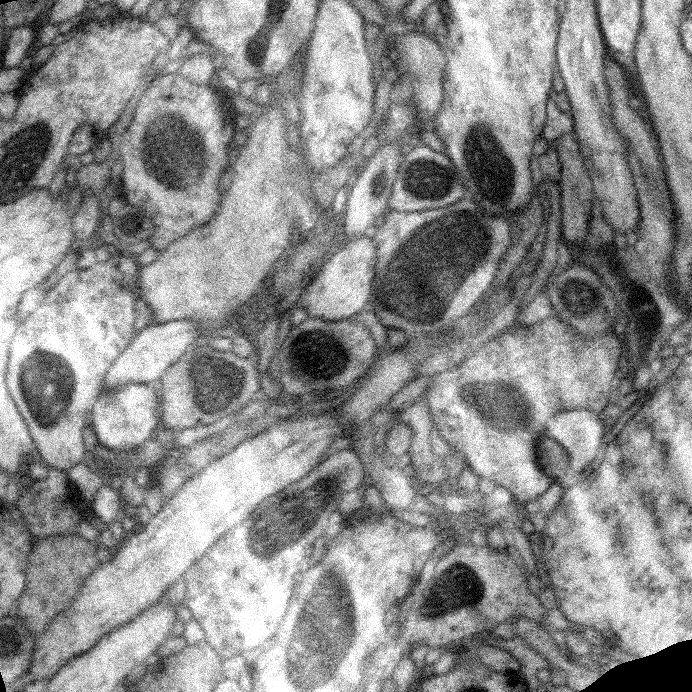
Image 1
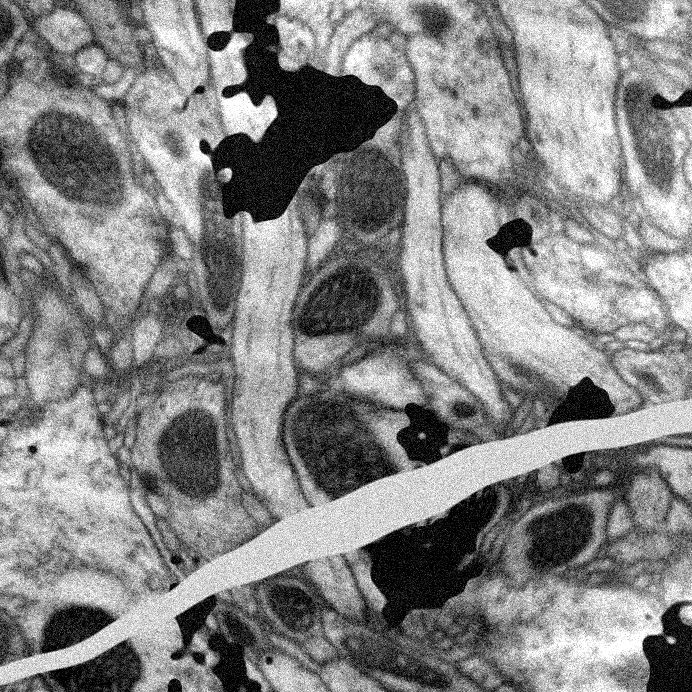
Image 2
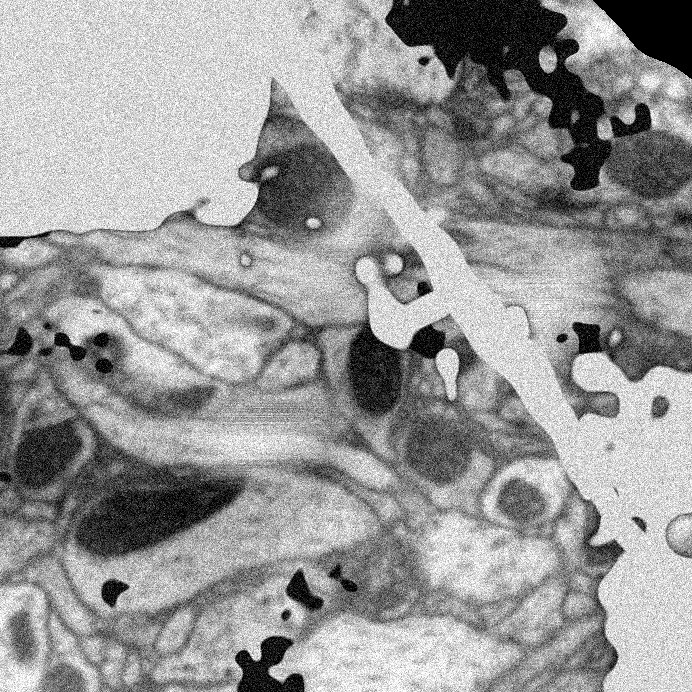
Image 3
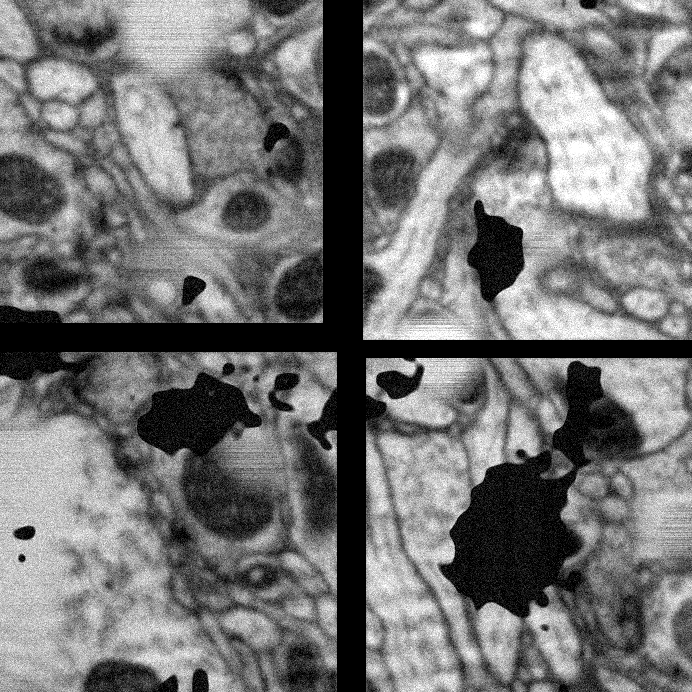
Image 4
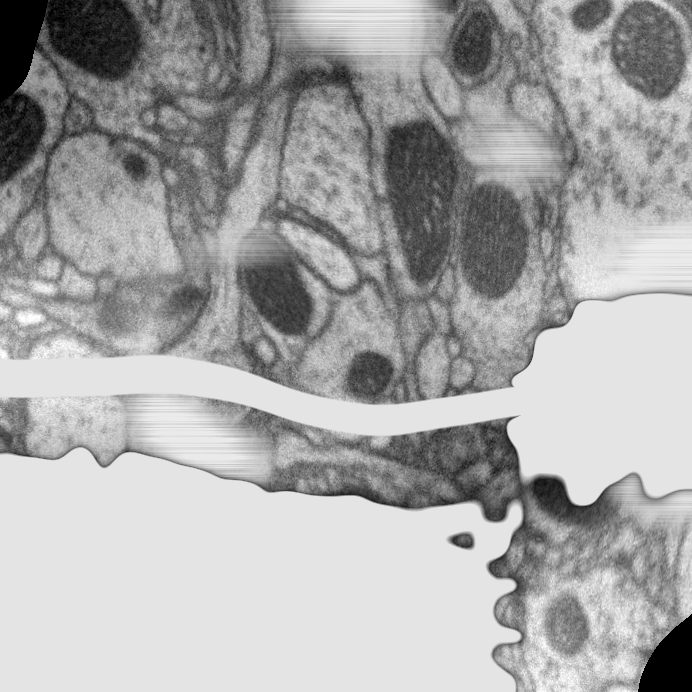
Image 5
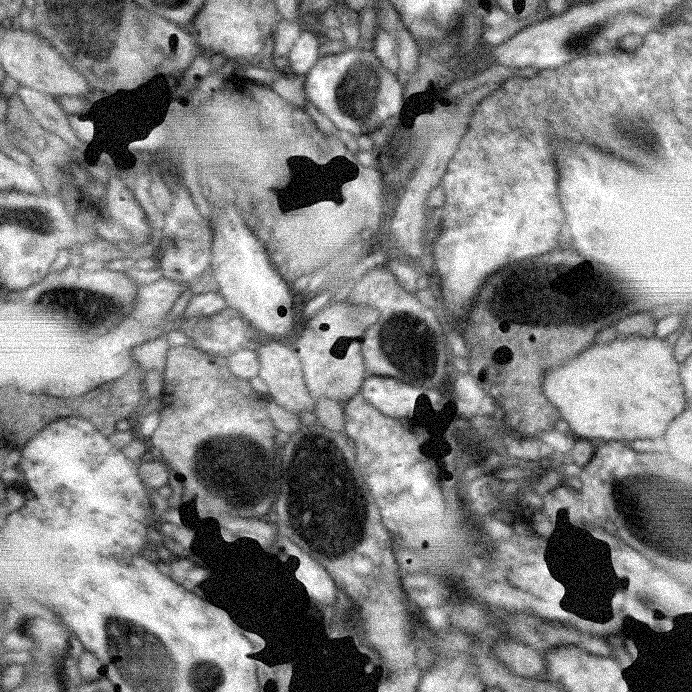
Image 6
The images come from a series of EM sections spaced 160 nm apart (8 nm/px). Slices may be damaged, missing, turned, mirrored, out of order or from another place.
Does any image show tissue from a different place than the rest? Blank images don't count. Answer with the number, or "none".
none

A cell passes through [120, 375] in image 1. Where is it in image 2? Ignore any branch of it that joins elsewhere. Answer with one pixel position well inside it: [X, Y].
[439, 320]

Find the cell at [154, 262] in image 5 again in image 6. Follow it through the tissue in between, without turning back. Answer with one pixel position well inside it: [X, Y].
[620, 389]

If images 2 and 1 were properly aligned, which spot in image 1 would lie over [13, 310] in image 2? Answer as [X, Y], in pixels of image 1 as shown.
[460, 641]

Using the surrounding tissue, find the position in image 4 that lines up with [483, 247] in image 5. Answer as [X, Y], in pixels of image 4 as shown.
[244, 484]

